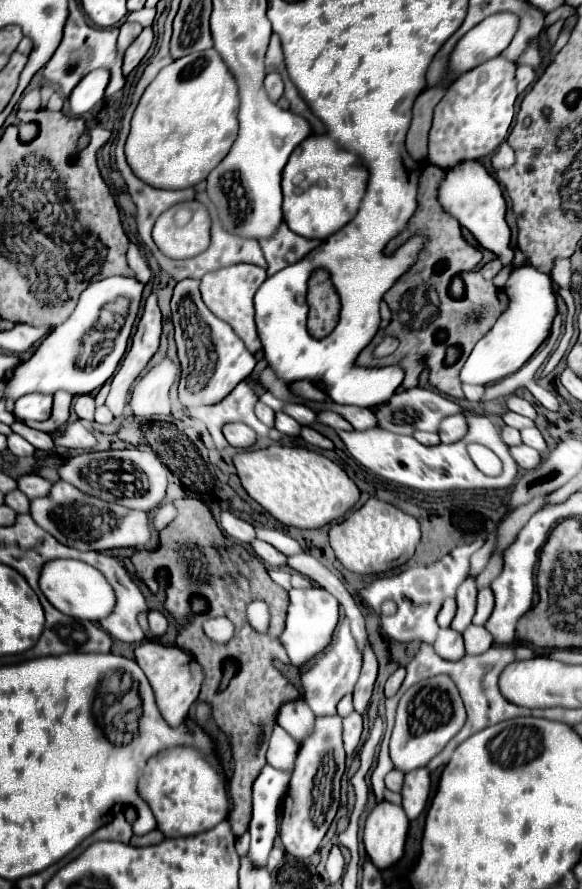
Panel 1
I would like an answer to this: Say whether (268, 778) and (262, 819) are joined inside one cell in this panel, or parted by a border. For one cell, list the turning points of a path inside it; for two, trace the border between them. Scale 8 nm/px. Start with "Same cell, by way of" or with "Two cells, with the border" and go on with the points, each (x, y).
Same cell, by way of (263, 785), (270, 802)

